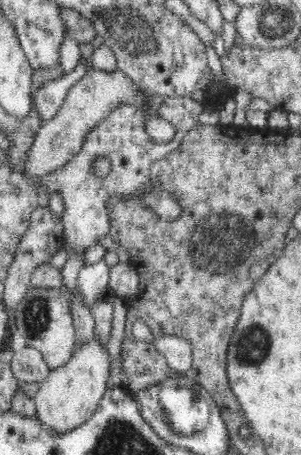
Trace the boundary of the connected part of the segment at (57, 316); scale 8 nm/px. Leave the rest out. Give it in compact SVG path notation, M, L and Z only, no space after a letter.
M31 286L19 304L16 316L17 332L25 339L27 347L43 353L50 370L67 364L77 344L77 333L75 333L75 322L70 314L70 303L62 289Z

